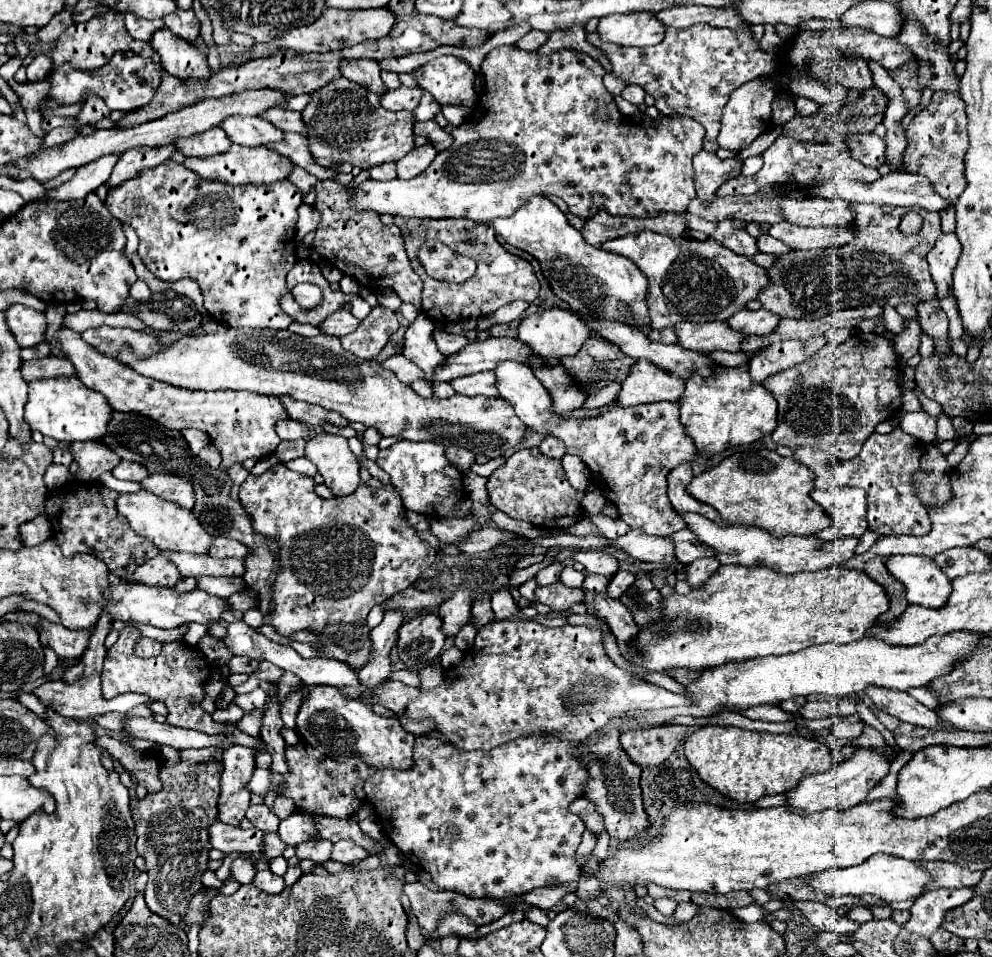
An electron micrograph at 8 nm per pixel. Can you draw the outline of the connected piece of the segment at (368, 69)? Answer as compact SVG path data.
M342 59L340 73L346 79L352 79L370 91L386 91L380 79L380 67L374 59Z

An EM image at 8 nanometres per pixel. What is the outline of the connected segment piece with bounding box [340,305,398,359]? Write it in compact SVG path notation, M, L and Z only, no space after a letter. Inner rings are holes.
M374 307L368 317L360 323L360 327L344 337L340 337L342 347L356 357L372 359L376 357L384 345L388 343L390 335L398 329L398 319L394 311L388 311L384 307Z

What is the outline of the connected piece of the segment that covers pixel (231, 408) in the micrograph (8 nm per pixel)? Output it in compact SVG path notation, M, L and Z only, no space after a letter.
M68 327L58 329L58 343L78 373L78 379L84 381L86 387L102 393L112 409L116 411L136 411L144 417L156 419L160 425L168 429L202 429L210 435L212 443L222 453L220 469L227 471L232 463L244 463L246 459L264 459L272 455L280 443L280 437L274 431L276 421L286 419L288 413L280 405L278 397L262 397L246 391L188 391L162 381L148 379L138 375L130 367L120 361L96 351L92 345L84 343L84 339Z

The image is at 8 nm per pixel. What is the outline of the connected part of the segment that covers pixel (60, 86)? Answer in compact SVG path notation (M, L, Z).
M118 51L112 55L112 59L104 67L98 67L94 71L80 71L80 69L74 69L70 63L64 63L56 67L48 77L48 83L50 83L48 97L54 99L60 107L70 107L84 101L88 95L96 95L104 99L110 111L114 109L134 111L150 103L156 89L160 87L162 71L164 71L162 63L156 63L154 59L142 57L140 53L134 53L134 51Z

